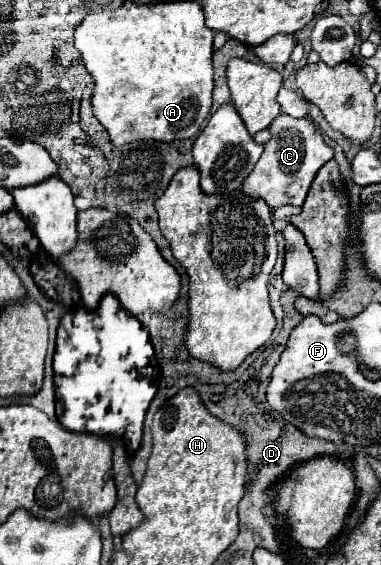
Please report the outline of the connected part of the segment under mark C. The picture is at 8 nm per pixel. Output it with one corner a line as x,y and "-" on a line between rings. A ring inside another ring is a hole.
281,114
271,126
271,140
265,144
265,152
259,158
259,164
247,176
243,192
251,198
261,198
271,210
277,210
285,204
301,206
305,202
307,190
319,172
319,168
333,158
333,150
323,142
319,130
313,122
305,118
291,118

